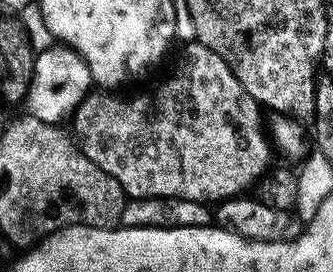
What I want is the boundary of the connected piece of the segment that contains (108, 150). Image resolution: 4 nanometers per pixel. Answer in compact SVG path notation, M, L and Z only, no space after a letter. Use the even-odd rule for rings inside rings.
M191 41L191 44L188 45L187 48L183 51L183 60L179 63L179 68L176 69L175 72L172 73L171 76L168 77L167 80L164 81L163 84L160 85L159 88L155 91L155 96L152 99L143 99L139 103L139 107L135 107L135 103L131 99L118 99L118 94L115 93L99 93L103 95L95 95L96 93L88 94L87 98L83 100L83 102L77 107L73 113L73 120L75 119L75 127L79 130L79 135L77 134L78 142L81 144L83 152L94 161L101 169L105 169L105 173L109 173L109 177L113 177L120 185L121 189L123 190L124 195L130 197L132 200L135 201L142 201L145 199L181 199L181 200L189 200L193 201L194 203L203 203L206 205L215 205L218 204L220 201L226 201L229 199L234 199L236 197L242 196L244 194L243 191L252 186L255 180L260 179L263 176L263 172L268 170L269 162L267 163L267 158L270 157L272 148L269 146L269 139L268 136L265 134L265 119L263 123L263 119L259 116L259 111L261 112L260 104L256 103L253 97L249 97L247 95L247 91L241 85L241 81L237 81L237 77L235 74L229 69L229 65L225 62L224 59L221 57L217 57L217 53L213 53L213 49L209 49L205 44L200 43L198 41Z

